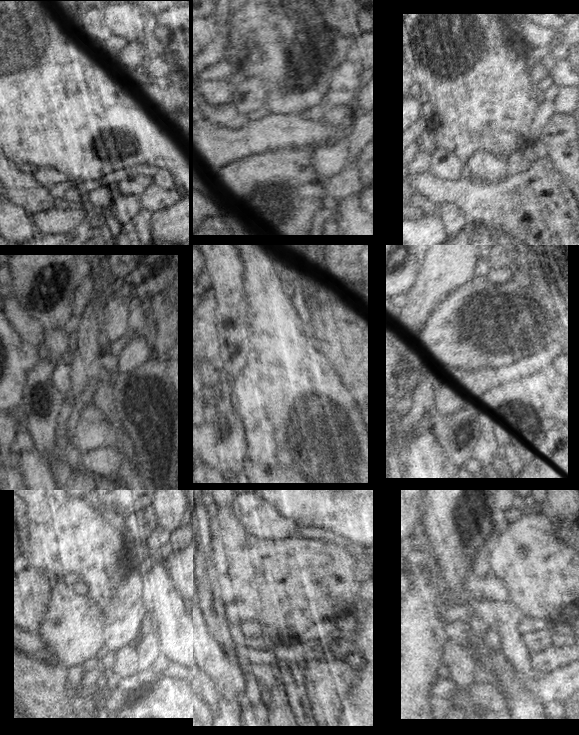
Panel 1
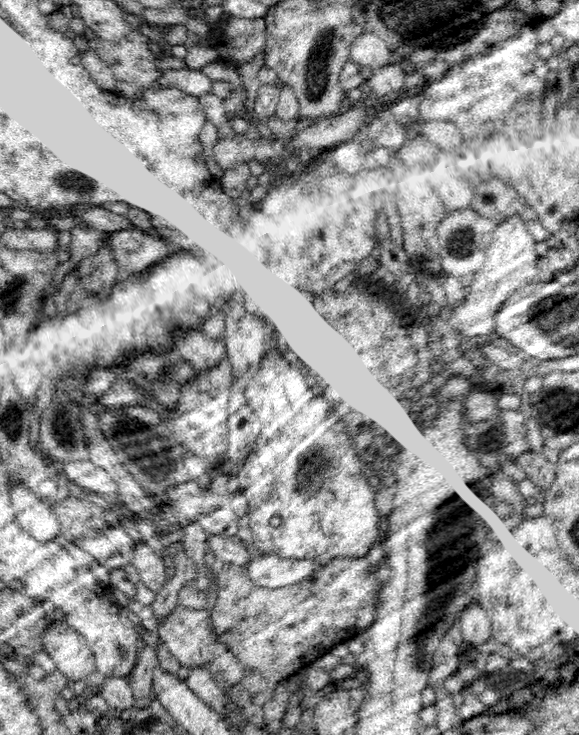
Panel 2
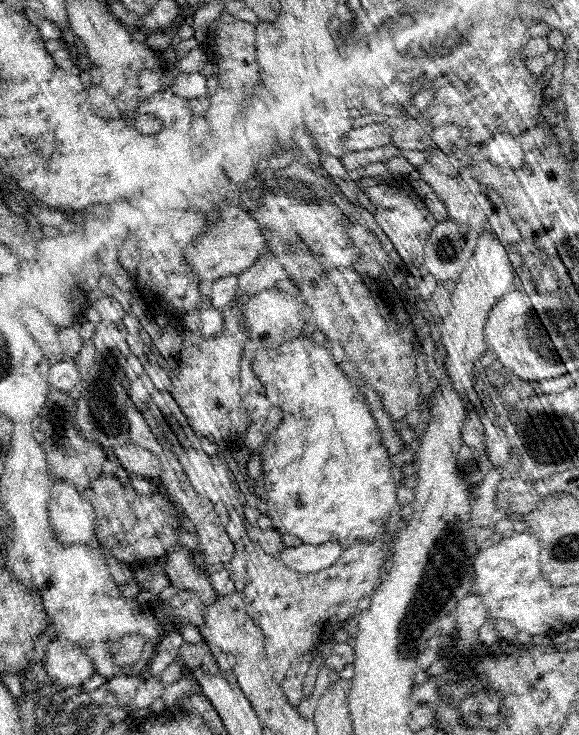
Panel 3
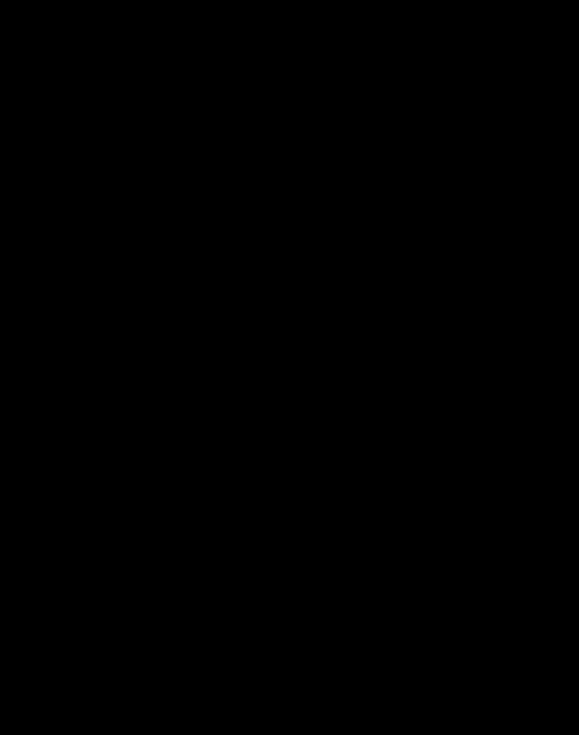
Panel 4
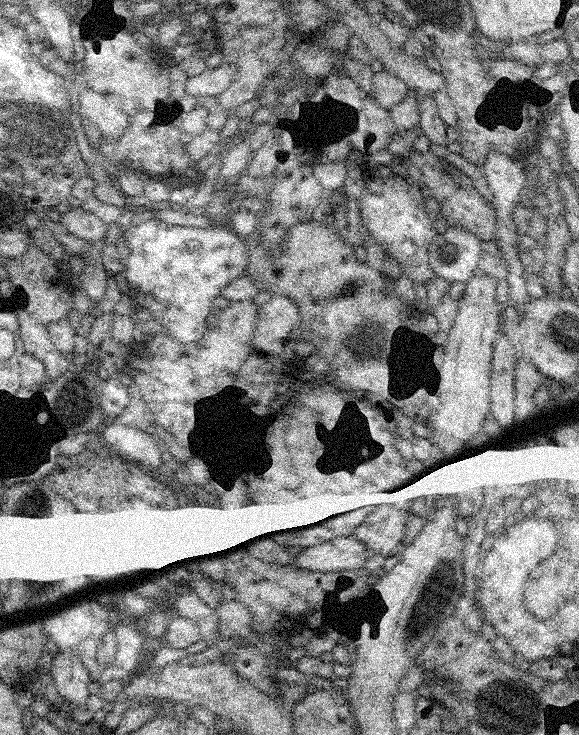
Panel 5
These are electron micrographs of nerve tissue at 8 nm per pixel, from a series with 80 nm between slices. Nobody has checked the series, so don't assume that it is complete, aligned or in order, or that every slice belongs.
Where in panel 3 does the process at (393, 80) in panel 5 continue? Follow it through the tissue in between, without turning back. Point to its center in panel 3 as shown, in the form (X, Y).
(377, 135)

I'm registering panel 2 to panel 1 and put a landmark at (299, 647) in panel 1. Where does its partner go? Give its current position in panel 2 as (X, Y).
(313, 680)

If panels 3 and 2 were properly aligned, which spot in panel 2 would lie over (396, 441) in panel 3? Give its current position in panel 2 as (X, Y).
(363, 446)

